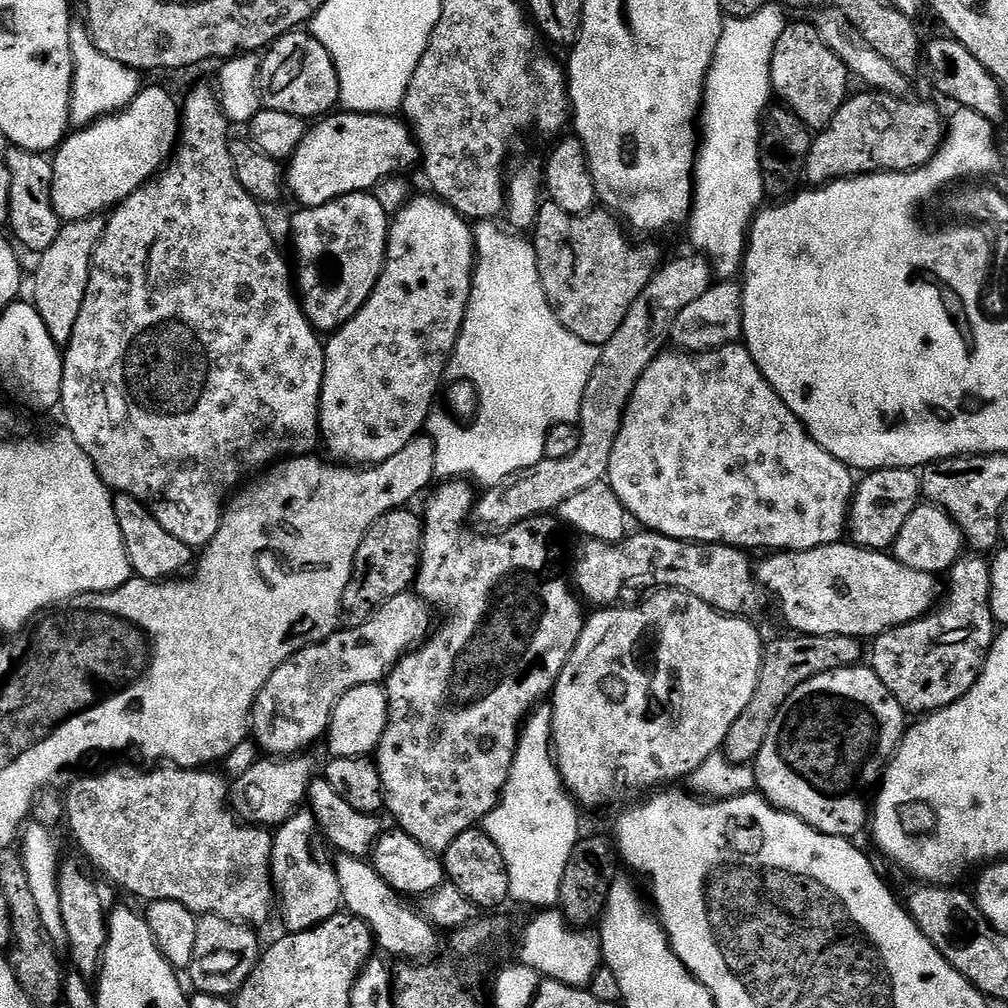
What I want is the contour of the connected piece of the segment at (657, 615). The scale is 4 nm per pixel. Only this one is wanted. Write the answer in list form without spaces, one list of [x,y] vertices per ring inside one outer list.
[[[678,588],[656,590],[651,593],[649,600],[636,604],[633,608],[602,608],[592,613],[585,619],[584,629],[562,670],[556,680],[556,687],[550,697],[552,710],[552,747],[554,759],[564,786],[581,805],[588,808],[600,808],[611,800],[620,800],[639,788],[651,789],[653,786],[668,786],[673,782],[683,781],[710,754],[721,751],[724,747],[726,734],[730,734],[730,726],[734,726],[738,714],[746,710],[747,703],[754,696],[754,690],[760,677],[760,667],[764,661],[766,647],[765,637],[760,637],[760,632],[751,624],[751,619],[742,616],[729,616],[727,612],[719,612],[711,608],[702,598],[694,598],[690,592],[681,592]]]

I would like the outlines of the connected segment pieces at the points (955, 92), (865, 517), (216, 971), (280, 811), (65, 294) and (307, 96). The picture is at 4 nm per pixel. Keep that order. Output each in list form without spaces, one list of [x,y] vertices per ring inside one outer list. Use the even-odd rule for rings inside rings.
[[[949,36],[934,39],[924,48],[924,70],[933,86],[944,96],[954,101],[955,105],[972,109],[982,114],[986,119],[998,122],[1004,112],[1004,88],[990,74],[982,62],[976,58],[961,43]]]
[[[877,468],[869,471],[864,481],[855,485],[852,506],[848,510],[847,535],[851,543],[859,548],[869,548],[875,552],[891,549],[896,543],[906,518],[921,503],[919,475],[910,468]]]
[[[201,915],[196,925],[198,938],[194,942],[194,958],[190,969],[193,989],[225,998],[235,997],[260,960],[262,943],[256,937],[257,929],[221,916]]]
[[[308,754],[261,758],[246,774],[235,777],[230,784],[230,807],[241,821],[257,826],[279,826],[297,815],[296,808],[305,803],[310,782],[318,768],[312,765]]]
[[[103,215],[87,216],[81,220],[61,223],[58,238],[50,242],[50,250],[39,253],[36,273],[32,276],[31,303],[35,304],[50,338],[61,346],[67,346],[74,334],[74,322],[82,312],[82,302],[86,298],[86,286],[90,282],[90,270],[96,248],[104,233],[106,220]]]
[[[293,30],[269,44],[260,60],[258,73],[261,105],[301,118],[329,115],[342,100],[342,72],[328,52],[331,52],[329,45],[318,42],[308,30]]]

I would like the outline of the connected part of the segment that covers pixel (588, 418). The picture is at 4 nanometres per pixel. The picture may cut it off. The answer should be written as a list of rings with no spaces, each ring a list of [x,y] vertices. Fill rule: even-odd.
[[[691,255],[680,256],[669,264],[667,261],[656,269],[656,275],[646,290],[634,298],[634,306],[630,306],[622,326],[614,330],[614,338],[610,338],[610,342],[600,348],[598,366],[594,366],[594,374],[590,374],[590,382],[586,382],[586,394],[582,398],[578,450],[566,458],[540,460],[534,466],[504,477],[501,484],[491,485],[485,491],[488,493],[481,495],[474,505],[475,519],[480,519],[488,527],[485,529],[512,528],[515,524],[523,524],[525,520],[555,513],[560,504],[570,498],[570,494],[576,494],[586,486],[599,484],[607,477],[610,454],[614,454],[614,442],[618,438],[620,423],[638,378],[646,366],[650,366],[650,362],[654,362],[654,358],[665,351],[674,318],[678,318],[678,314],[682,314],[690,302],[702,298],[702,294],[706,294],[706,290],[714,283],[714,273],[707,256]]]

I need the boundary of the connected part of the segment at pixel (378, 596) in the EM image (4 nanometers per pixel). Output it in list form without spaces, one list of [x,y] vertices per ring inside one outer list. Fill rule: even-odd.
[[[407,507],[395,508],[393,512],[382,514],[366,530],[362,542],[358,546],[358,554],[354,554],[354,566],[350,574],[350,582],[346,582],[343,611],[347,619],[352,622],[371,620],[376,609],[381,608],[387,600],[398,594],[409,591],[416,583],[416,572],[420,569],[420,547],[424,537],[424,522],[419,515],[416,516]]]

